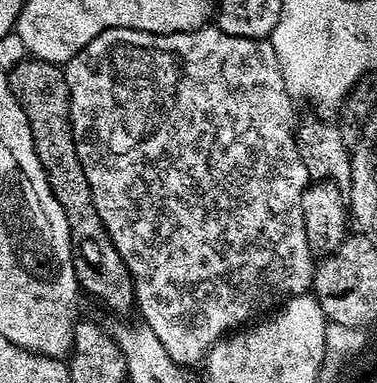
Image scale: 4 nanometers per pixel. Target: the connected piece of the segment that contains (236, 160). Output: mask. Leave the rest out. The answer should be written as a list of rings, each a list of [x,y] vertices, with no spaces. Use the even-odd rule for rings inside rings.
[[[215,27],[192,29],[188,33],[151,33],[150,31],[134,31],[133,29],[103,29],[94,39],[90,39],[78,50],[75,55],[63,66],[64,78],[68,84],[68,98],[70,99],[70,115],[72,116],[72,134],[74,135],[74,147],[78,151],[78,159],[82,163],[82,171],[86,171],[86,183],[90,183],[90,191],[94,199],[94,207],[98,207],[98,215],[122,259],[132,276],[132,288],[134,301],[140,305],[139,316],[145,325],[158,335],[158,343],[166,347],[166,353],[179,365],[185,367],[199,366],[204,357],[212,349],[216,341],[229,336],[233,331],[247,326],[257,315],[267,314],[277,308],[289,297],[297,297],[299,293],[308,293],[312,287],[312,274],[314,272],[314,254],[306,239],[306,227],[302,219],[302,195],[310,183],[306,163],[298,155],[296,146],[296,134],[294,132],[294,120],[292,121],[292,105],[294,99],[288,94],[286,83],[282,79],[282,71],[278,67],[278,59],[274,55],[274,47],[268,39],[250,39],[238,35],[226,35],[226,31]]]

